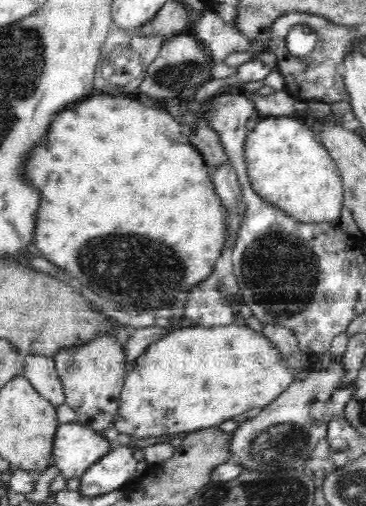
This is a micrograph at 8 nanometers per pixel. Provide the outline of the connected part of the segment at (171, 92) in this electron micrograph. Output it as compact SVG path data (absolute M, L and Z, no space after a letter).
M182 33L166 39L158 53L158 57L148 66L148 71L141 81L137 93L145 98L170 99L180 95L184 89L200 87L210 81L215 59L206 55L202 43L190 33Z

